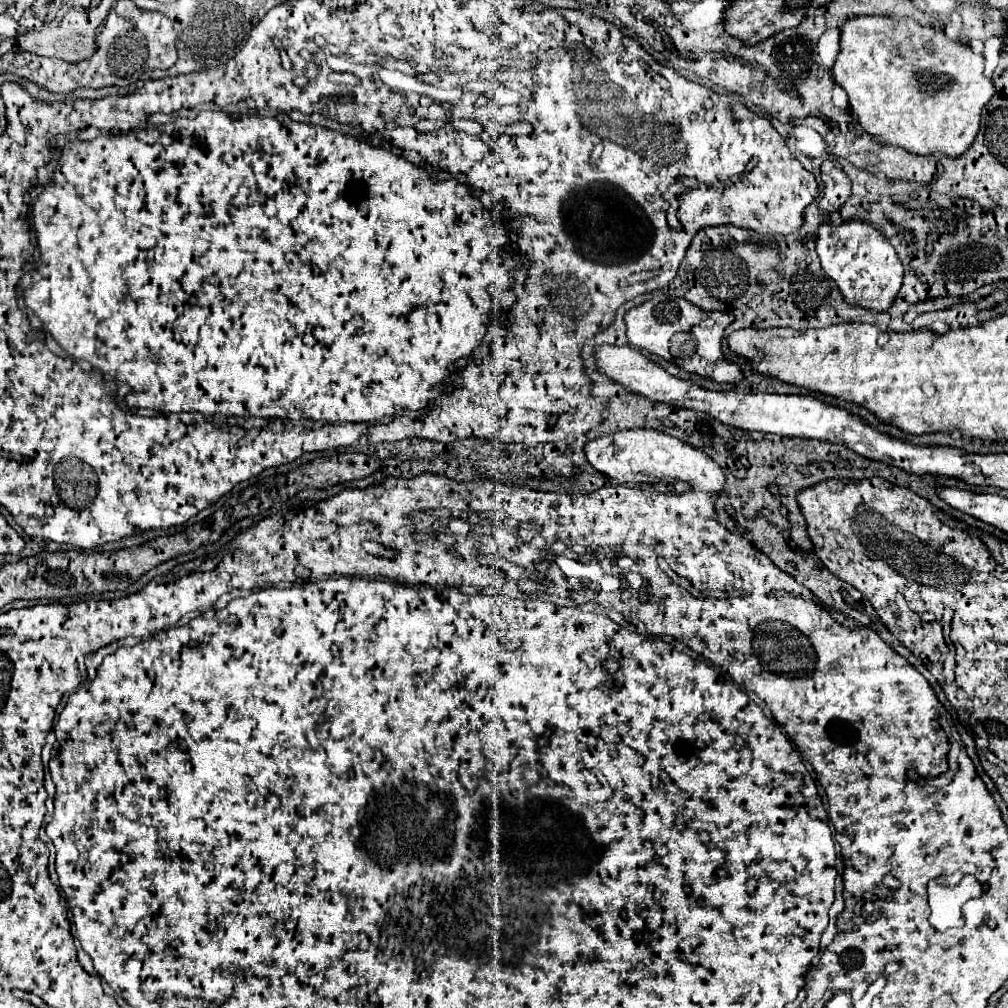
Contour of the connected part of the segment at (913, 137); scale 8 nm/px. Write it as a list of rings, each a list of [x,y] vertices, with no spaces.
[[[857,17],[841,27],[841,51],[831,73],[833,81],[845,89],[851,113],[879,145],[893,145],[923,157],[933,153],[959,157],[973,145],[981,111],[995,95],[993,81],[983,73],[983,63],[985,59],[975,55],[969,45],[951,41],[943,31],[937,33],[913,19]]]

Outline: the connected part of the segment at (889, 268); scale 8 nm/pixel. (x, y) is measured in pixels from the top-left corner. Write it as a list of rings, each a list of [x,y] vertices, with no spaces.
[[[849,221],[839,227],[827,223],[817,229],[817,255],[823,271],[837,283],[843,299],[849,305],[865,307],[871,311],[889,311],[893,305],[901,281],[903,267],[891,243],[871,225]]]

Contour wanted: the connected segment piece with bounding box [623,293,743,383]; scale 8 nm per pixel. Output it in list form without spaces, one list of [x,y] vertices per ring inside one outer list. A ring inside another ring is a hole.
[[[659,293],[649,301],[629,309],[623,319],[627,325],[627,339],[633,349],[645,349],[689,373],[709,377],[717,383],[735,383],[743,379],[741,369],[727,361],[721,351],[723,333],[733,323],[733,315],[721,311],[703,311],[683,297]]]

